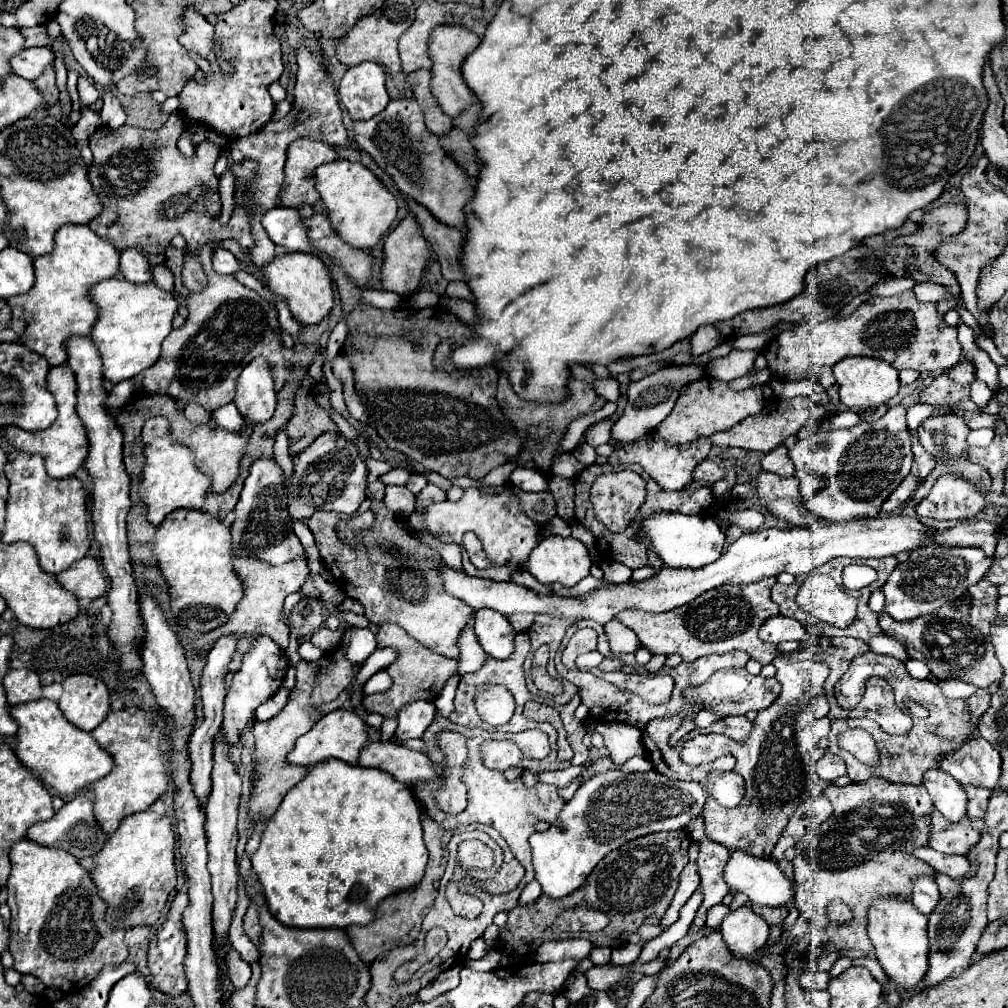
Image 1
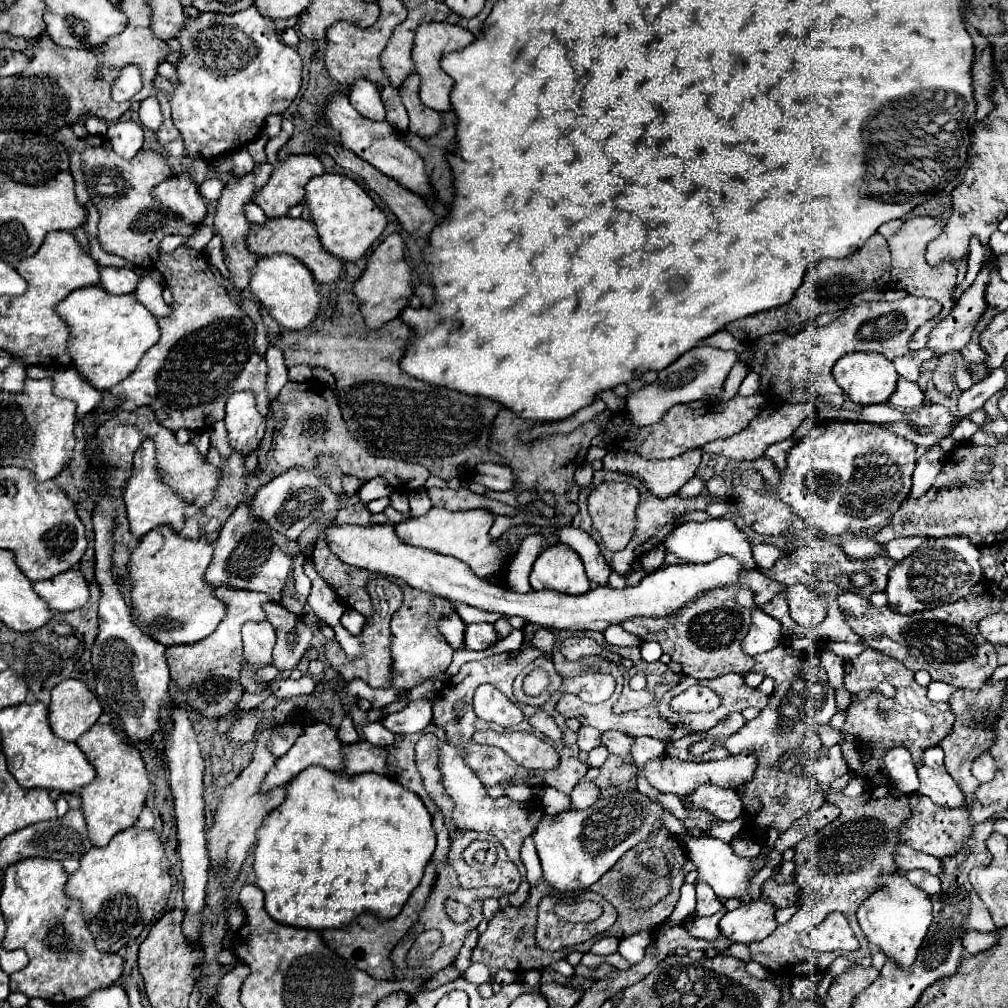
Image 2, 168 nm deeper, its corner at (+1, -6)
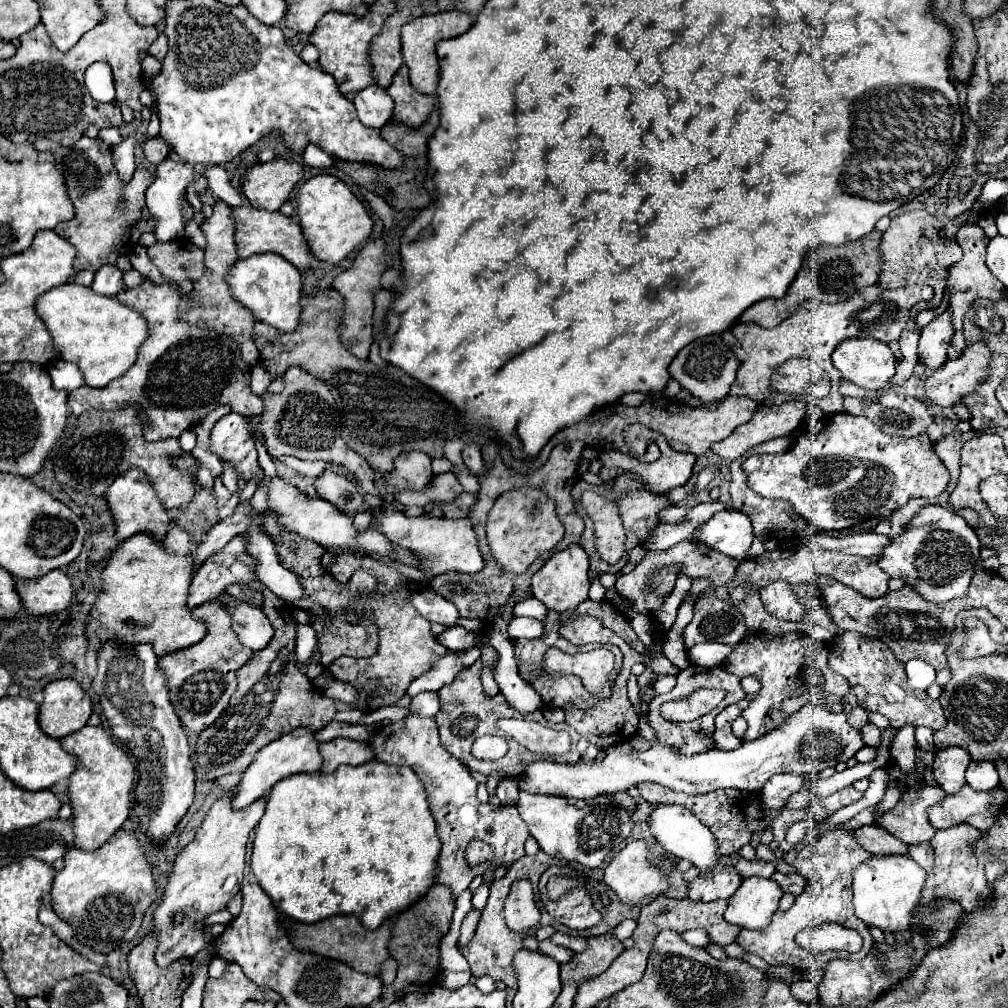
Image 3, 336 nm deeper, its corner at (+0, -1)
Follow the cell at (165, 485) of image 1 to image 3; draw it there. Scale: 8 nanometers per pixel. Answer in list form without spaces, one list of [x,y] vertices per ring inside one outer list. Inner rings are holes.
[[[130,468],[124,474],[120,474],[114,480],[114,484],[106,490],[106,500],[110,504],[110,510],[112,510],[112,516],[116,522],[118,540],[126,540],[138,532],[148,532],[148,534],[156,536],[158,540],[166,538],[170,524],[172,524],[172,518],[168,516],[168,510],[162,506],[154,486],[148,482],[144,472]]]

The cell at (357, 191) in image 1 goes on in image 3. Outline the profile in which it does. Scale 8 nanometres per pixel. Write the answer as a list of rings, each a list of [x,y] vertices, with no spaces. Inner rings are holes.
[[[318,174],[306,180],[300,186],[296,198],[298,198],[298,218],[302,232],[310,244],[312,254],[318,260],[338,264],[350,252],[362,246],[374,228],[374,222],[364,202],[342,180],[330,174]]]

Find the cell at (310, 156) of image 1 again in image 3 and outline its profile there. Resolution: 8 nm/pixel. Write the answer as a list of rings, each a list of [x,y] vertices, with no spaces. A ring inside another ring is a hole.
[[[278,154],[272,162],[248,168],[244,194],[254,208],[278,210],[302,178],[304,164]]]

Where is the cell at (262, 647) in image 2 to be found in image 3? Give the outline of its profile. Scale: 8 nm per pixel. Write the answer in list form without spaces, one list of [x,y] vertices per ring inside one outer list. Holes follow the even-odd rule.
[[[224,592],[220,598],[232,610],[232,630],[238,634],[238,640],[252,651],[264,649],[274,636],[274,628],[258,608],[262,604],[262,596],[252,594],[250,602],[240,602]]]

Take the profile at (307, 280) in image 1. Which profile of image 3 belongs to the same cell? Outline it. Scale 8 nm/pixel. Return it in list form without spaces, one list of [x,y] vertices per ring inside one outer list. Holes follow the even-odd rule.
[[[262,252],[250,258],[238,260],[228,274],[228,284],[232,288],[234,298],[244,308],[248,308],[256,320],[276,326],[282,332],[296,330],[298,320],[300,320],[302,276],[296,266],[286,262],[286,258],[272,254],[272,252]]]

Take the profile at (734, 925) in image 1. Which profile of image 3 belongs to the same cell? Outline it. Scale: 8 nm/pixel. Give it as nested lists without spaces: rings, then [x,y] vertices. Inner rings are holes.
[[[744,878],[728,902],[724,920],[748,930],[762,930],[770,924],[782,898],[780,886],[770,878]]]

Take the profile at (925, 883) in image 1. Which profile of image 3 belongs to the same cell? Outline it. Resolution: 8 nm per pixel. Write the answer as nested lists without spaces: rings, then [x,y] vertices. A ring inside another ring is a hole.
[[[918,844],[918,846],[910,846],[910,858],[920,864],[926,872],[932,872],[934,868],[934,854],[930,844]]]

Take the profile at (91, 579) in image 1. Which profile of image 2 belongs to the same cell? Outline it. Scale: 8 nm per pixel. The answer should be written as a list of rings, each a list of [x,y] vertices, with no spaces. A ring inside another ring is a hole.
[[[77,569],[63,571],[47,581],[37,581],[33,589],[51,611],[73,611],[89,601],[89,585]]]

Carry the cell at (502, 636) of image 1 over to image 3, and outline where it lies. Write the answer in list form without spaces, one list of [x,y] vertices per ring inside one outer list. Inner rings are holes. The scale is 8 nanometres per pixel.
[[[452,626],[438,636],[438,642],[444,644],[448,650],[468,650],[476,644],[476,632],[470,632],[462,626]]]

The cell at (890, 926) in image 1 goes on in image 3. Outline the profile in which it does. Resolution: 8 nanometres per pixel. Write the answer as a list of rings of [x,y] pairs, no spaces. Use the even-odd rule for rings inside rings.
[[[872,856],[872,860],[860,864],[854,870],[854,914],[856,918],[860,918],[868,928],[880,928],[882,932],[904,932],[910,930],[912,926],[912,912],[918,906],[920,898],[922,898],[922,890],[926,884],[926,872],[912,862],[912,858],[908,856]]]

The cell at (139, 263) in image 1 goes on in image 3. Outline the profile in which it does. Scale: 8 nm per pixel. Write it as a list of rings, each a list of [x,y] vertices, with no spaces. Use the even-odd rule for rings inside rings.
[[[102,266],[94,276],[92,288],[104,296],[116,296],[124,288],[124,272],[116,266]]]

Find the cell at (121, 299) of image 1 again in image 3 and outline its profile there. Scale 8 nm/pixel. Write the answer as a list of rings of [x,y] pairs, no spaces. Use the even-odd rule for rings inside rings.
[[[74,282],[42,294],[36,302],[36,312],[48,324],[60,358],[78,364],[84,382],[92,388],[102,388],[126,374],[150,334],[146,320],[132,306],[124,306],[116,296],[96,294],[90,286]]]

